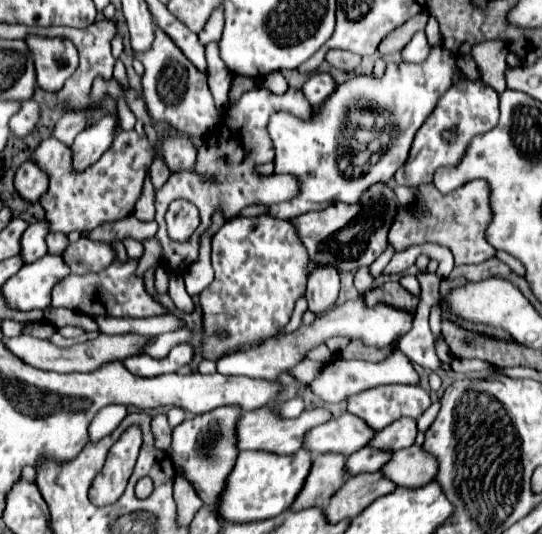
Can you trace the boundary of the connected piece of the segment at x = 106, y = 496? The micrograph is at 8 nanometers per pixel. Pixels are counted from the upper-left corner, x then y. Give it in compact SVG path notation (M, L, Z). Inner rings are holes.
M132 424L122 432L118 442L110 448L102 472L92 482L90 486L92 504L108 506L122 496L126 482L132 474L132 468L136 464L140 446L142 446L142 432L136 424Z

